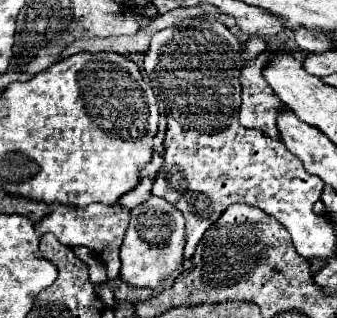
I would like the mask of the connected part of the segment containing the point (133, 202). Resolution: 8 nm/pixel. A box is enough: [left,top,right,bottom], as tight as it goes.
[118,177,154,209]

